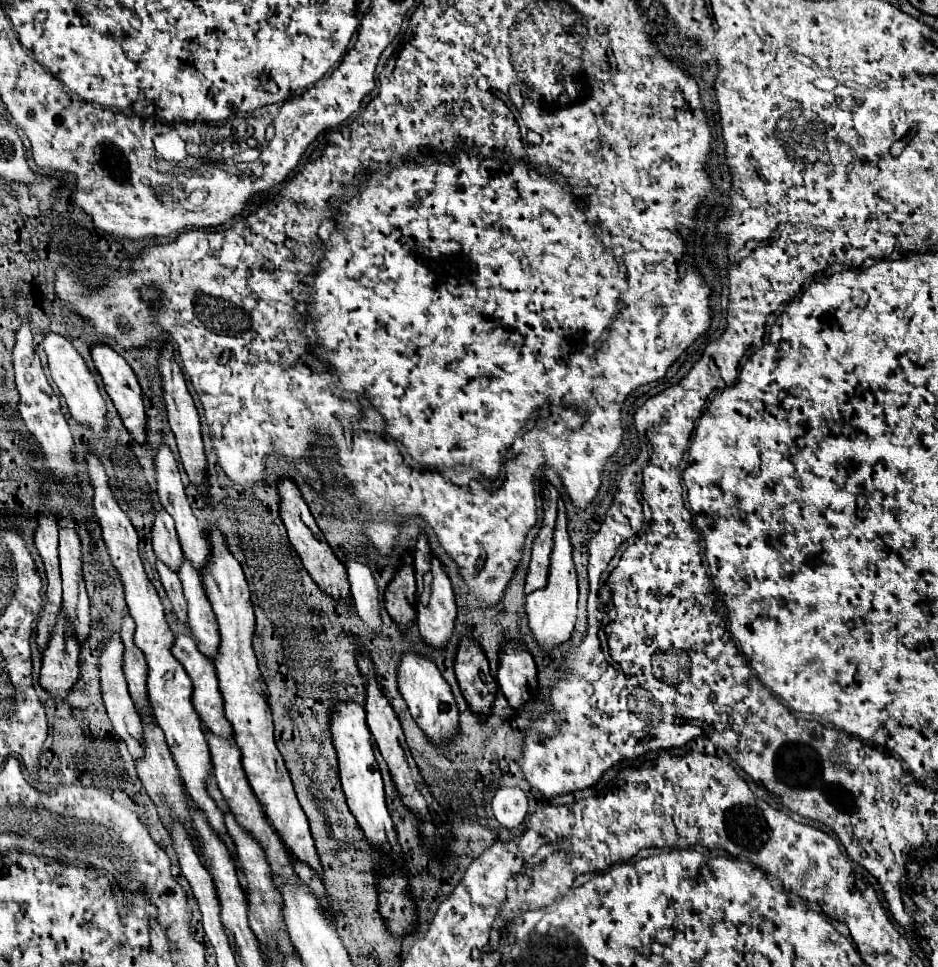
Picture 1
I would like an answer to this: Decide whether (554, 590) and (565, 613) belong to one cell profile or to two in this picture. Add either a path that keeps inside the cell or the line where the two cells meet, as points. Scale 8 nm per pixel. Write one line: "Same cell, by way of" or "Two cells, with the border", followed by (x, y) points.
Same cell, by way of (559, 602)

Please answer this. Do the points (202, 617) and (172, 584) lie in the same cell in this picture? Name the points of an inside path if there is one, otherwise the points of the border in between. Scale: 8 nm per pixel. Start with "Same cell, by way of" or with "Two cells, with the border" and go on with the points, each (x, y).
Two cells, with the border (178, 571), (178, 575), (183, 585), (184, 595), (188, 606), (187, 623)

